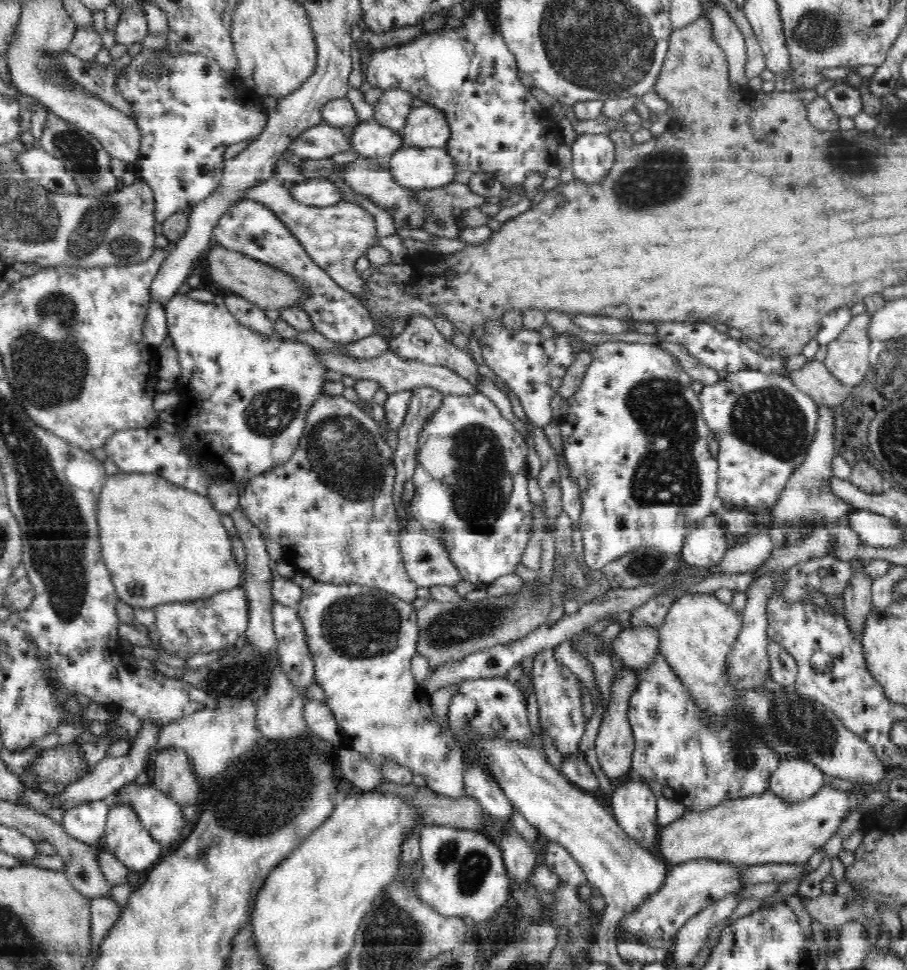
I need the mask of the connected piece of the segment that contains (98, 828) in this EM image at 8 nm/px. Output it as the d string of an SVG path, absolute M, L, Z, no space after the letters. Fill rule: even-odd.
M103 799L68 808L63 814L61 824L74 839L96 847L107 827L108 812L111 807L110 801Z

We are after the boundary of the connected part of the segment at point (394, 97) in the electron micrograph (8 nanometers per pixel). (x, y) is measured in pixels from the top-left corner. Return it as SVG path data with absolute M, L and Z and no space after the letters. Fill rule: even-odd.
M389 88L383 91L378 103L374 106L375 121L402 132L413 110L414 98L410 91L400 88Z

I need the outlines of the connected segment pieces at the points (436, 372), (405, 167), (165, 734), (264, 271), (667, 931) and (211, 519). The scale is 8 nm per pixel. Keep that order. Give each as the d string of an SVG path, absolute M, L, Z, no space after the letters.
M317 350L317 357L322 363L322 366L327 368L327 370L334 370L334 372L352 376L358 381L374 380L388 394L413 390L423 386L431 386L439 390L446 397L450 394L463 394L464 396L468 396L468 394L476 394L477 392L476 387L470 381L457 375L454 371L446 368L446 366L427 365L422 361L406 360L390 350L384 352L384 354L380 354L380 356L369 359Z
M404 147L386 159L396 182L413 191L454 183L456 165L444 147Z
M230 710L196 712L196 716L188 716L188 720L182 720L180 724L170 724L162 728L160 734L157 735L155 751L168 750L168 746L183 750L194 761L192 772L195 773L196 778L206 780L222 772L236 756L248 752L248 749L256 744L258 736L260 736L260 731L256 725L255 715L249 720L244 720Z
M214 246L208 252L208 264L210 264L212 281L218 282L222 288L253 302L261 309L278 311L284 307L300 307L298 297L301 296L301 287L297 286L292 276L277 271L268 264L250 259L249 256L232 250L226 250L222 246Z
M710 859L682 863L669 869L661 887L642 904L637 905L632 912L621 917L618 922L618 939L634 940L653 949L672 950L675 946L675 937L687 924L688 919L727 894L741 890L740 874L744 869L743 866L730 866L729 863L713 862Z
M118 471L108 477L99 498L97 522L104 564L111 572L118 597L132 607L154 609L160 604L204 600L244 584L230 536L209 498L161 476Z

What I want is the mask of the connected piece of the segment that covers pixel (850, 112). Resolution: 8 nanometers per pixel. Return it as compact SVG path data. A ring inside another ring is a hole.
M838 81L824 95L838 117L856 117L862 112L862 97L857 87Z

